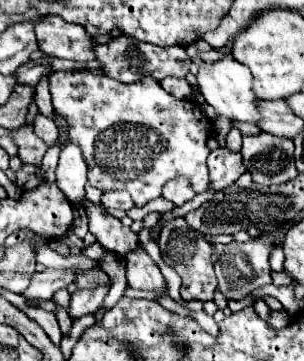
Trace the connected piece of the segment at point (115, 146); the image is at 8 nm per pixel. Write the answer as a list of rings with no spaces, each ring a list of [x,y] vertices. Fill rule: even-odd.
[[[98,70],[54,72],[50,76],[50,94],[54,110],[68,120],[72,142],[78,144],[82,148],[82,156],[86,156],[88,181],[102,192],[118,188],[126,190],[134,200],[134,206],[140,208],[158,198],[162,186],[176,176],[186,176],[192,182],[194,192],[204,192],[210,188],[210,174],[206,166],[210,148],[206,142],[214,134],[214,126],[192,100],[178,100],[170,96],[154,80],[122,84]]]

